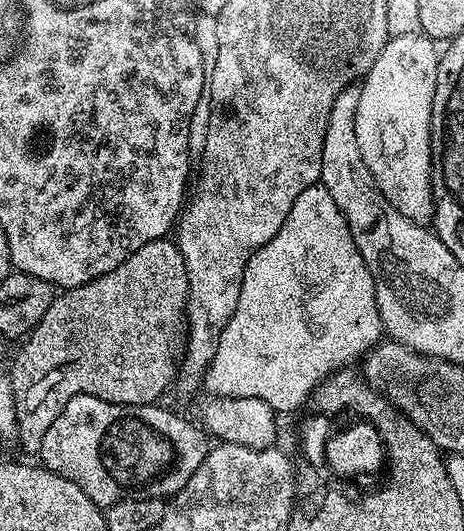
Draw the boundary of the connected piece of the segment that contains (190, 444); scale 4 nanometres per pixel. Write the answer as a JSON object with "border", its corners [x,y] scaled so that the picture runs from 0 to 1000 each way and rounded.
{"border":[[[168,744],[149,755],[149,763],[140,763],[140,770],[131,770],[123,793],[106,800],[80,857],[93,863],[86,864],[91,878],[183,921],[183,936],[192,936],[211,955],[226,959],[252,944],[284,936],[358,942],[399,921],[407,898],[416,898],[416,891],[433,883],[433,868],[442,868],[450,827],[422,804],[407,791],[358,774],[351,763],[269,763],[218,755],[218,748],[198,744]]]}

